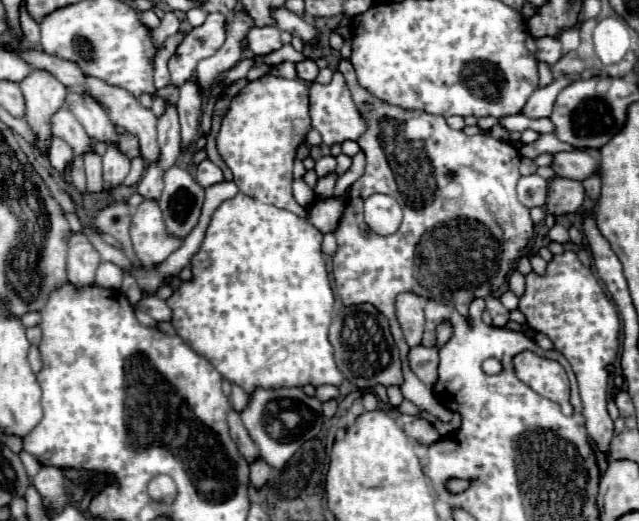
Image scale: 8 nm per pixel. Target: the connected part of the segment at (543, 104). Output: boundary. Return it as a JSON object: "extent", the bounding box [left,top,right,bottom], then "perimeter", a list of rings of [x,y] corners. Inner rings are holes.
{"extent":[521,77,569,119],"perimeter":[[[559,77],[559,79],[555,79],[553,83],[545,85],[545,87],[537,87],[537,91],[533,91],[533,95],[529,97],[529,101],[521,109],[521,113],[527,115],[527,117],[533,117],[533,119],[537,119],[537,117],[549,117],[559,91],[567,83],[569,83],[567,77]]]}

